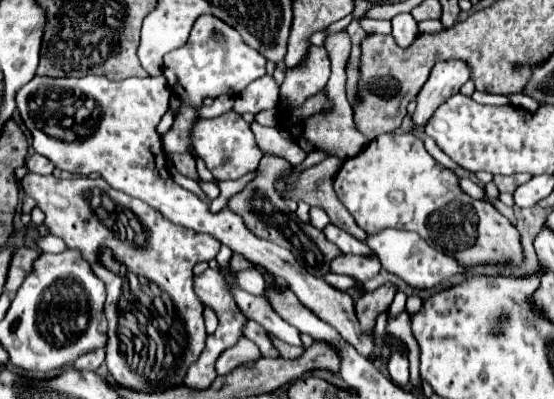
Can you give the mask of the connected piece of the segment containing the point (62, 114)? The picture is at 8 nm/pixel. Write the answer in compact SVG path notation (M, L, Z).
M36 75L18 91L16 103L24 125L32 133L34 151L48 157L58 169L78 175L98 173L110 187L148 203L172 223L216 237L220 243L230 247L232 253L238 253L252 265L260 265L266 271L286 279L300 303L330 323L350 345L356 347L362 357L388 363L392 355L390 347L386 343L376 343L372 333L362 331L354 313L354 301L348 293L338 291L326 281L310 275L296 263L288 249L256 237L230 209L212 213L198 195L172 181L166 163L162 161L162 155L166 155L162 151L162 139L156 133L156 125L168 111L170 95L172 91L166 87L164 75L146 79L134 77L118 83L94 75L82 79L52 79Z

